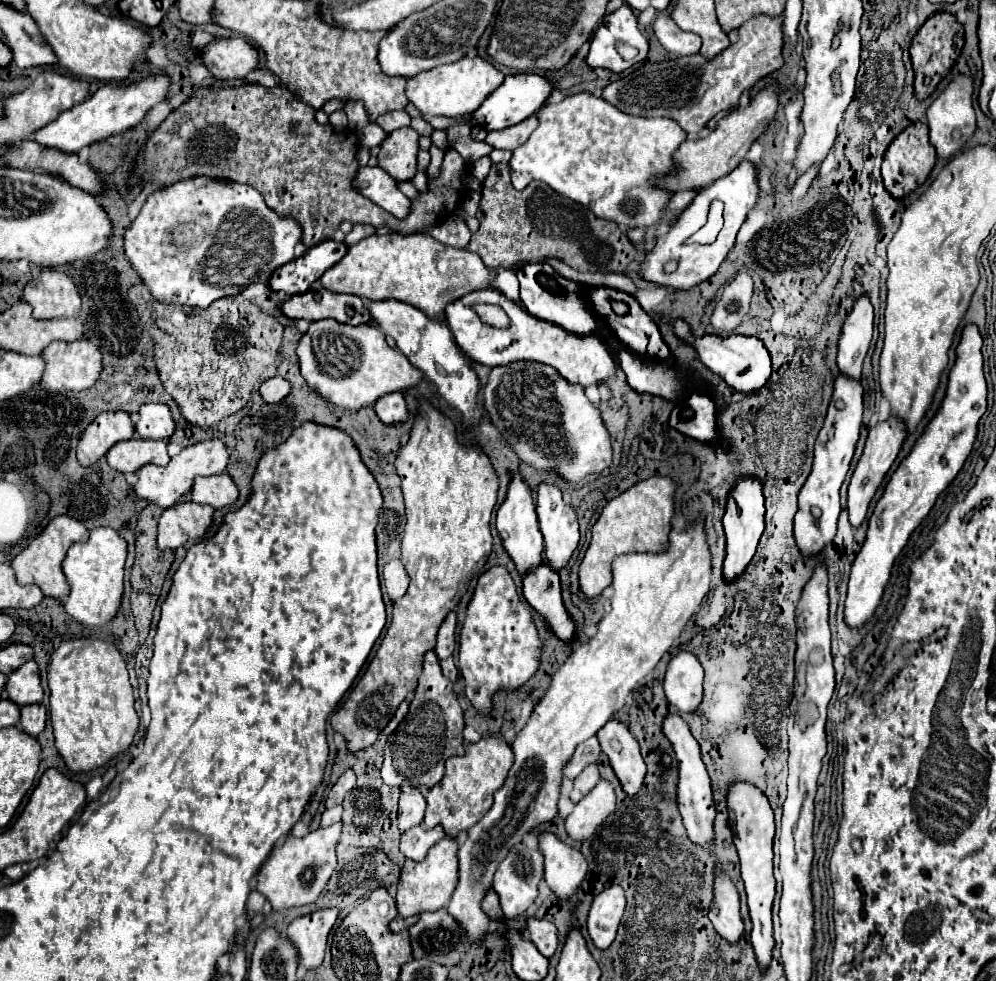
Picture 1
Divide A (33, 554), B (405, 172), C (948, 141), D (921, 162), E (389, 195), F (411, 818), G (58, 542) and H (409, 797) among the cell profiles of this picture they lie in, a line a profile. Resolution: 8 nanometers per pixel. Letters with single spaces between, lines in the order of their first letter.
A G
B
C
D
E
F H

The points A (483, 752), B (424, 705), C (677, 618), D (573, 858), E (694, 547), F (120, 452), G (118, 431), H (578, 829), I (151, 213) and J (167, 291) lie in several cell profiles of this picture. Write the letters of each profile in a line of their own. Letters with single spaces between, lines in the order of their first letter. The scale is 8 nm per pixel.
A
B
C E
D
F
G
H
I J

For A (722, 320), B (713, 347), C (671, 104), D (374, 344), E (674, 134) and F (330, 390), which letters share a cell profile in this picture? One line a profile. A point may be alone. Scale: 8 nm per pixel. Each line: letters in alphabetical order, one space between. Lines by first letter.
A
B
C
D F
E

